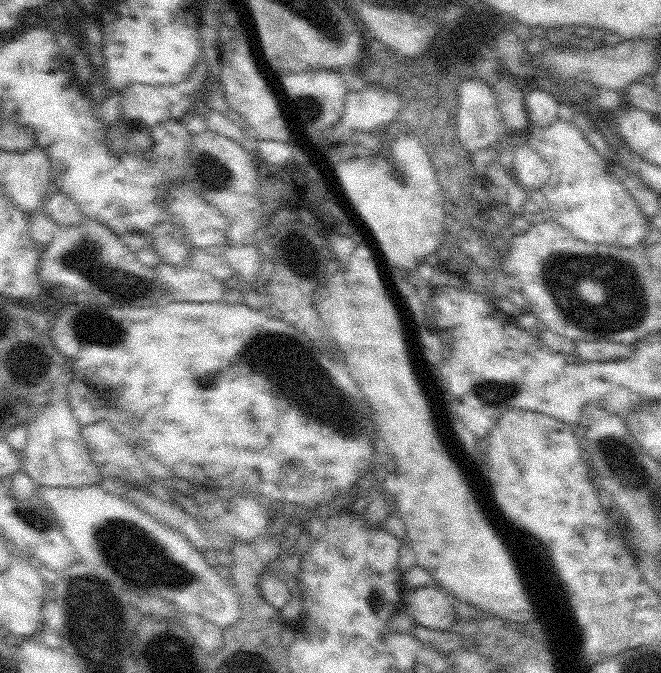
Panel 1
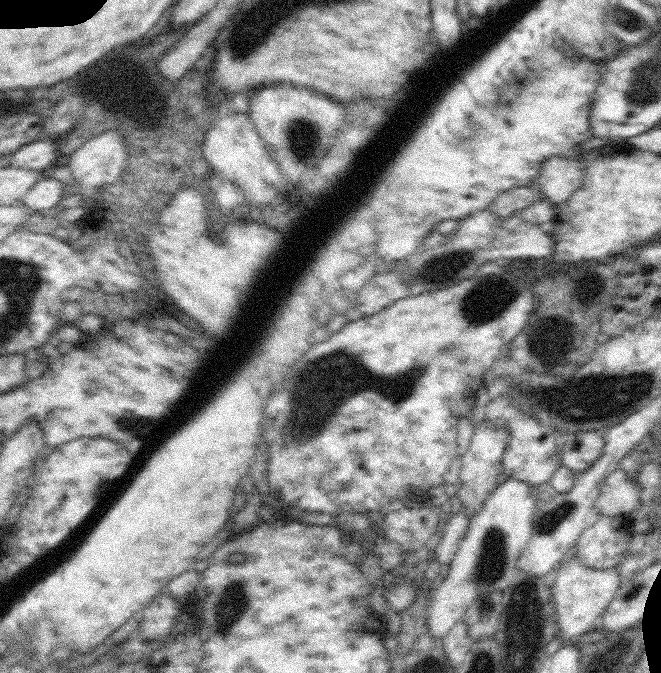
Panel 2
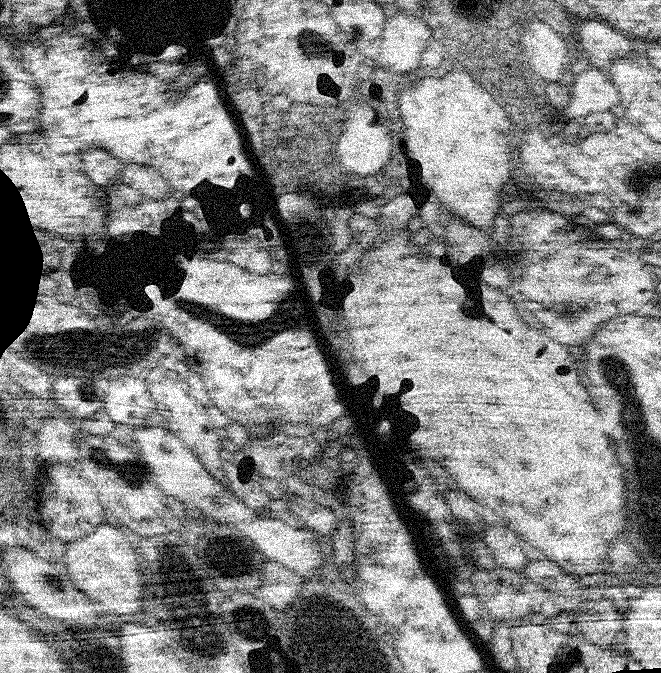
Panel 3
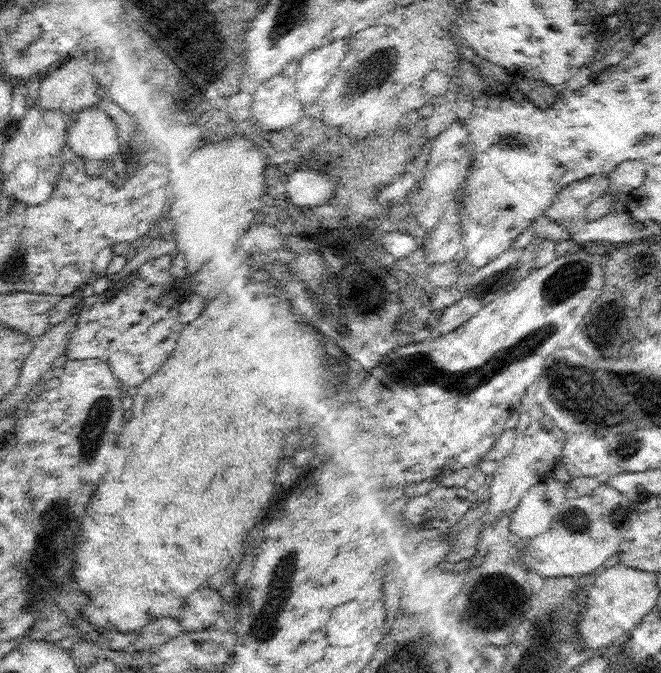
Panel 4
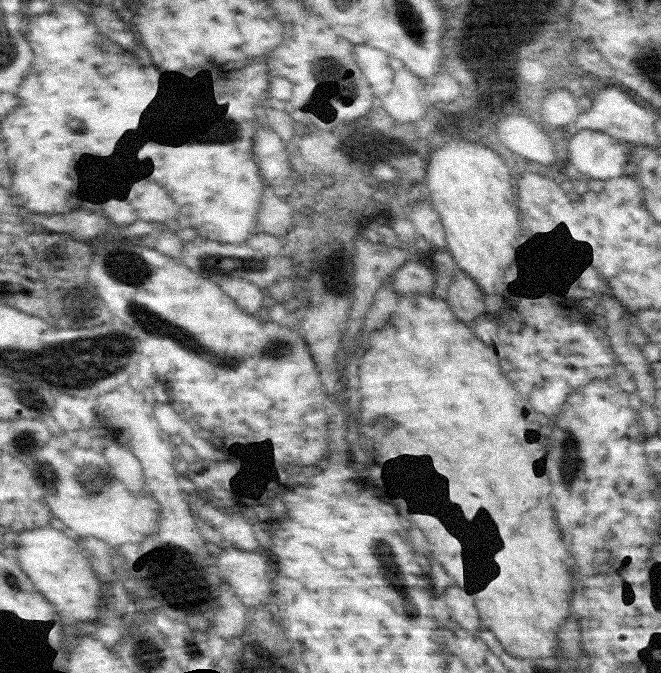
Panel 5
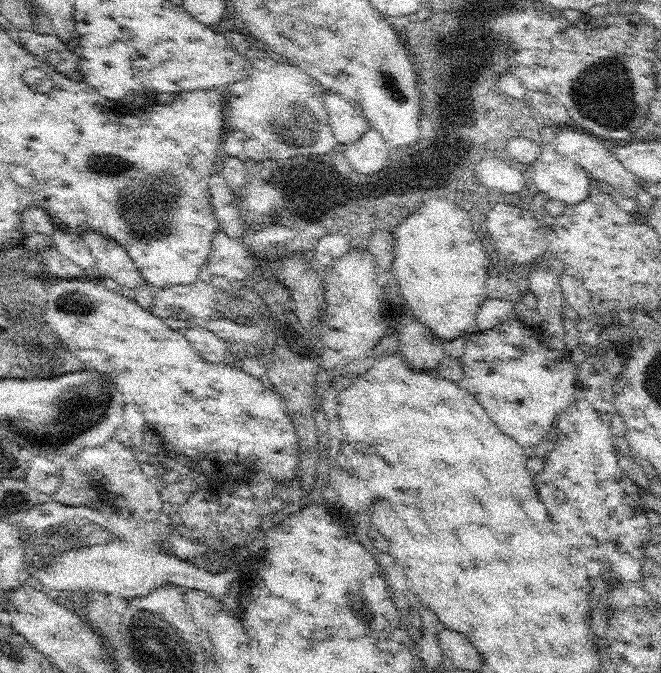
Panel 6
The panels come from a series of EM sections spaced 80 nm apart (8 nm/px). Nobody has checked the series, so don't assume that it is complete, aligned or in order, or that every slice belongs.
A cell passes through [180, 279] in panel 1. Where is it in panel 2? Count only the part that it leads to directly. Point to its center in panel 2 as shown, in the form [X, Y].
[381, 292]

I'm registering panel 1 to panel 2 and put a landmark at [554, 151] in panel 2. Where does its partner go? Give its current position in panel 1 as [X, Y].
[33, 149]

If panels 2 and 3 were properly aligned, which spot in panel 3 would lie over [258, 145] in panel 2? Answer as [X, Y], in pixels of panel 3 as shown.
[388, 29]

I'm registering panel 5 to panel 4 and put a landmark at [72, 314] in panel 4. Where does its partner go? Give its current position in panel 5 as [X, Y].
[618, 332]

